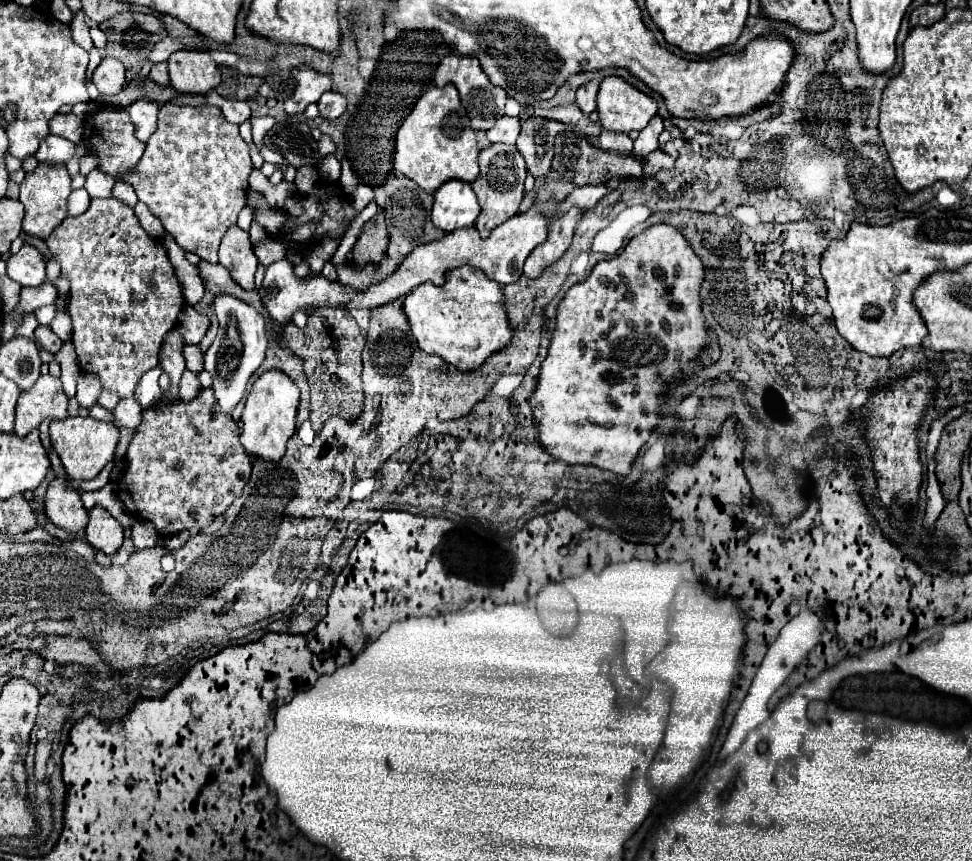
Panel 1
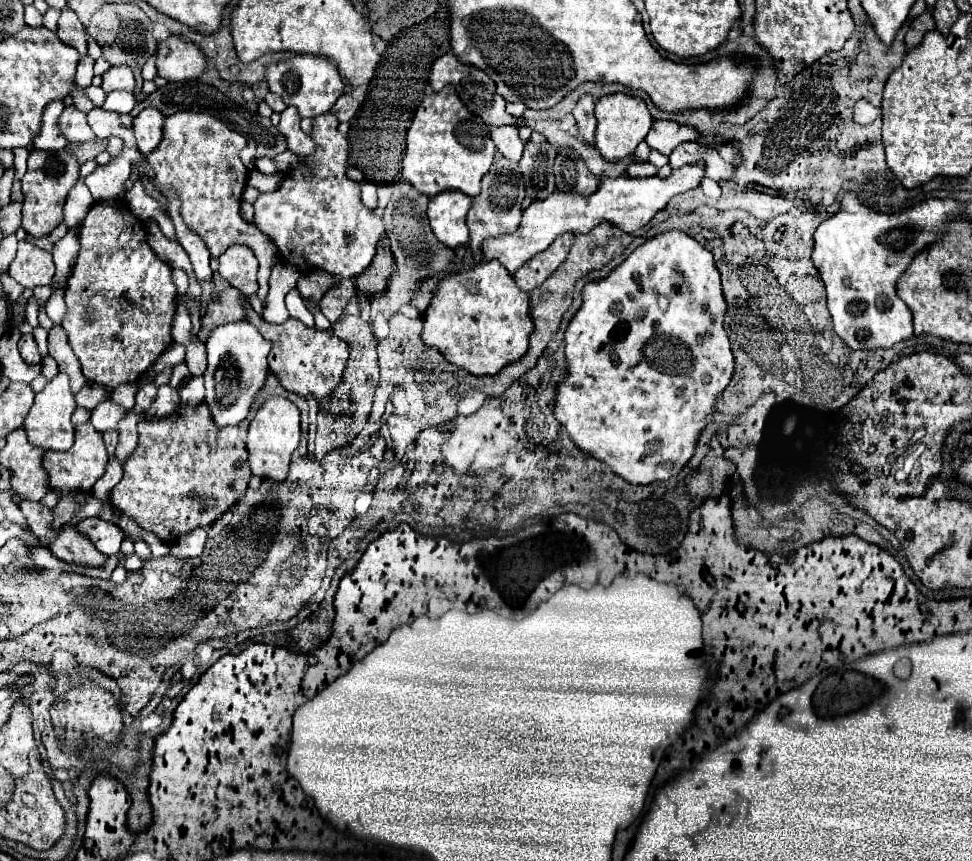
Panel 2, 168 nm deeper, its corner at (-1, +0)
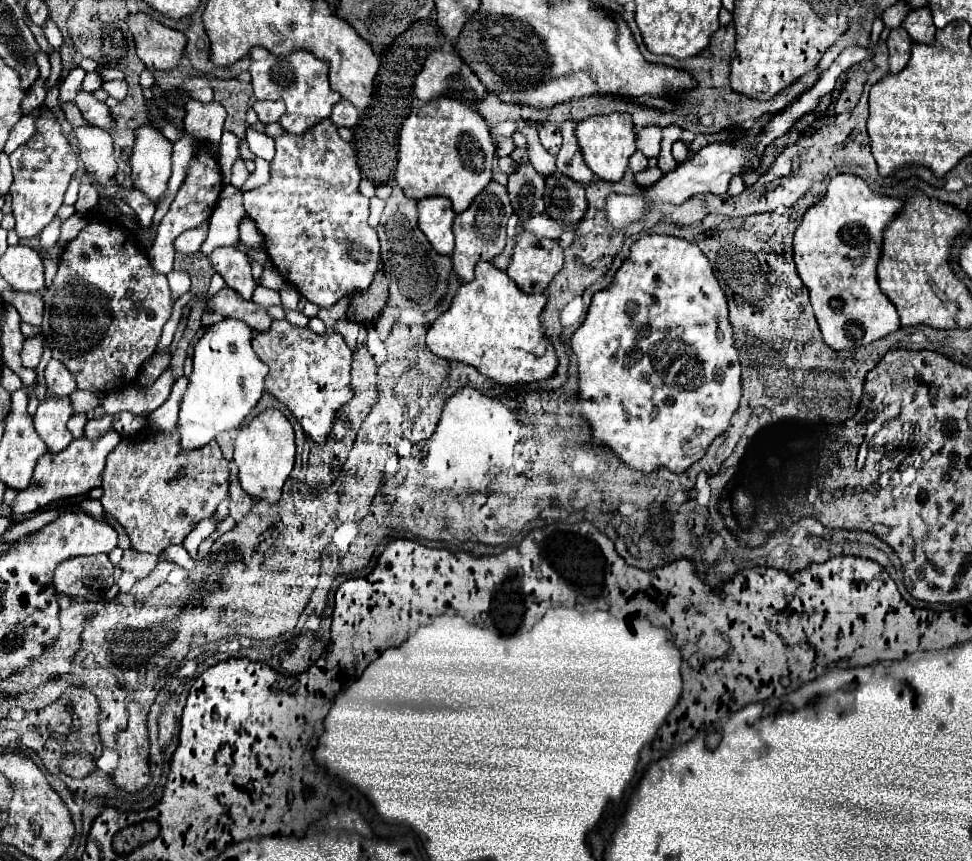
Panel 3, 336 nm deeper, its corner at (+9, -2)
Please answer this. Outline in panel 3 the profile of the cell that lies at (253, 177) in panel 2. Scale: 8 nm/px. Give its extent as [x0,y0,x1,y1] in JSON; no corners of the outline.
[231,159,249,187]

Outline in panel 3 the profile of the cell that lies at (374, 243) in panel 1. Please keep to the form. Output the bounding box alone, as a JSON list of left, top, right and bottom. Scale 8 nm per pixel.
[347,271,387,323]

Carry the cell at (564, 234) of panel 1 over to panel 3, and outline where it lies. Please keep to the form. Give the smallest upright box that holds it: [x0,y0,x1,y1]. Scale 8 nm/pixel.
[507,235,563,293]

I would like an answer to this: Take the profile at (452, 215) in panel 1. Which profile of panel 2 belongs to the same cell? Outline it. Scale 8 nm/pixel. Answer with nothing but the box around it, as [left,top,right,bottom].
[427,191,471,249]

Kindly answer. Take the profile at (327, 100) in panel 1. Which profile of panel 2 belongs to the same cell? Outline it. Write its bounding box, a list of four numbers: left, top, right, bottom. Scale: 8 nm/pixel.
[331,93,359,121]

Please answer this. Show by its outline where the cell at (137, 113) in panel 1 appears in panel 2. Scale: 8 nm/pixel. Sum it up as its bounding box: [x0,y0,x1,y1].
[133,109,163,157]

